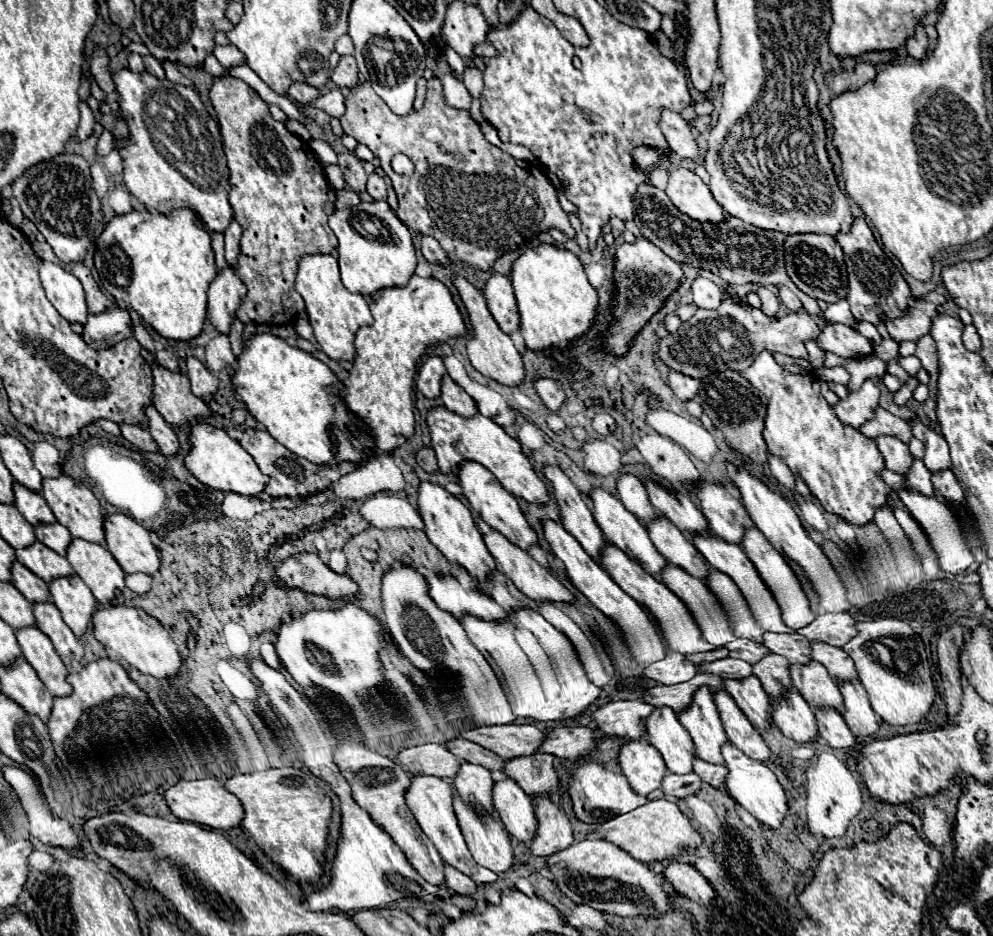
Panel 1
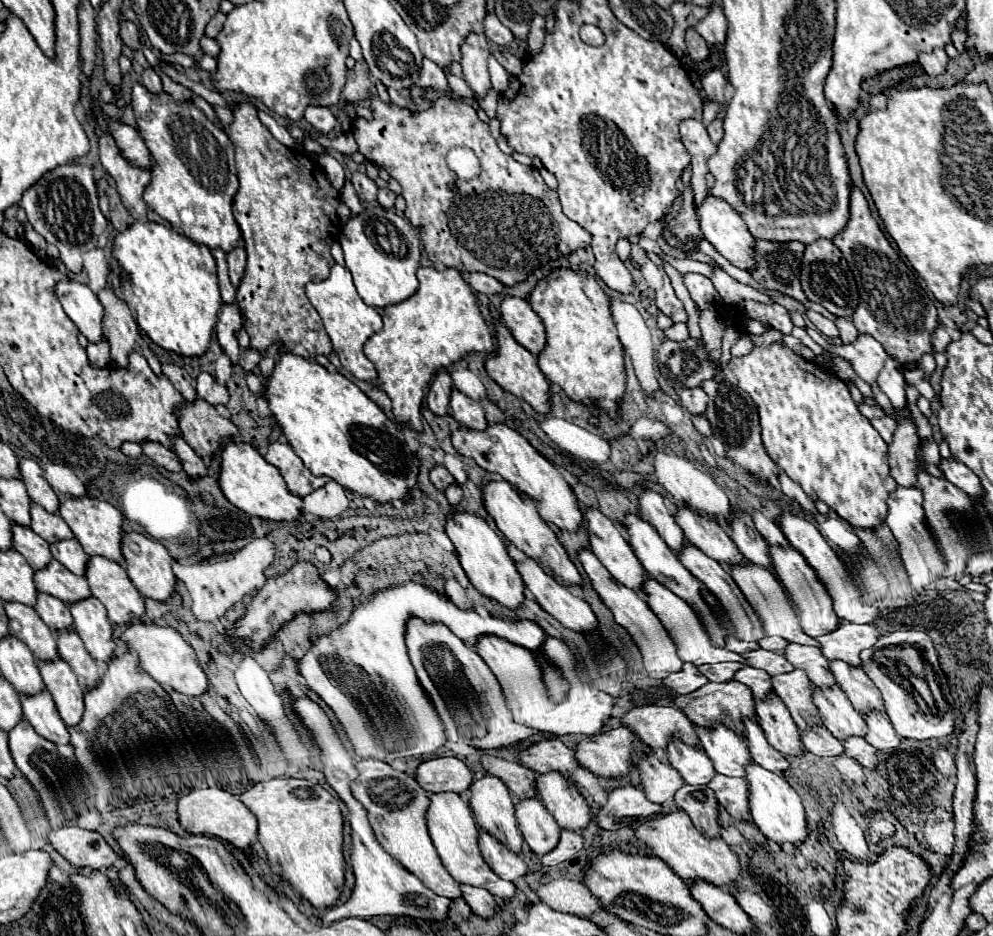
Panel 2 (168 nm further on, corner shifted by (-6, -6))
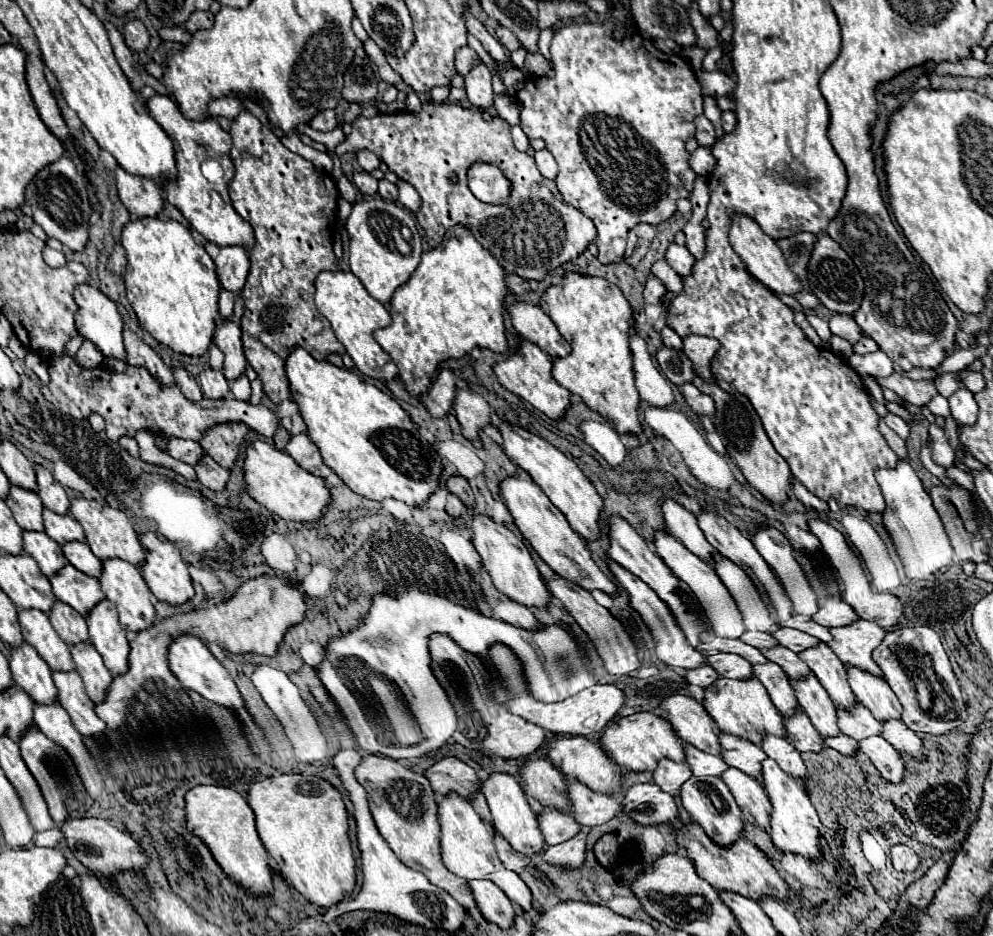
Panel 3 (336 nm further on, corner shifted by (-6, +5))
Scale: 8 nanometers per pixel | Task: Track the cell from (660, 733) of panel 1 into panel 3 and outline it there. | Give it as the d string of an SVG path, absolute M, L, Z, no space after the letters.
M684 745L686 747L686 763L690 765L694 775L714 775L720 777L722 771L728 769L726 761L720 755L710 755L704 753L692 745Z

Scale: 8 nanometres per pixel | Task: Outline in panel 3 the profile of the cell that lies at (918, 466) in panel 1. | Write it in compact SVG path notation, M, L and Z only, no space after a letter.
M898 461L894 469L878 469L876 481L882 487L882 495L886 499L886 509L882 513L882 521L886 531L890 533L896 551L904 563L904 571L908 579L928 579L940 569L944 571L952 563L952 545L944 531L944 525L932 507L930 495L924 491L922 481L914 473L908 461Z

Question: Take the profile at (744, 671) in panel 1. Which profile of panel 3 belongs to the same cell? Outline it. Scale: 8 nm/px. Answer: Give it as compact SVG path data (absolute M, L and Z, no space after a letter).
M770 661L766 665L754 665L754 677L760 679L772 703L784 717L792 717L800 709L798 699L794 695L794 687L780 665L770 663Z

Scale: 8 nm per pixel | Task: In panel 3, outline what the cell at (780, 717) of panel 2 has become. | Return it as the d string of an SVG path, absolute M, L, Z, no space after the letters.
M798 711L792 717L784 719L786 731L788 731L788 741L798 749L798 751L814 751L820 753L824 749L824 737L814 729L810 723L808 715Z

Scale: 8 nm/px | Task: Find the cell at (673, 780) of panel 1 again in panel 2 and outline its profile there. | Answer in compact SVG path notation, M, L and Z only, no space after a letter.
M684 784L674 794L674 802L678 808L682 808L690 816L690 820L698 830L704 830L702 834L706 834L708 838L718 836L718 828L720 828L718 800L708 786Z

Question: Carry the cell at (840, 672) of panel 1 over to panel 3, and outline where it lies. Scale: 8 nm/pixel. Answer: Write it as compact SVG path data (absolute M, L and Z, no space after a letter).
M850 665L846 669L848 669L848 681L854 695L880 723L888 719L900 719L902 705L884 679L874 677Z

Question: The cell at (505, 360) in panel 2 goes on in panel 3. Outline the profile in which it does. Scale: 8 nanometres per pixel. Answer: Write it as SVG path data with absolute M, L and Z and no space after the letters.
M522 341L518 351L510 355L506 361L500 361L494 365L494 373L498 381L512 391L514 395L520 395L528 403L532 403L538 411L546 413L550 419L564 419L566 411L570 407L570 391L560 387L552 377L552 359L534 343Z

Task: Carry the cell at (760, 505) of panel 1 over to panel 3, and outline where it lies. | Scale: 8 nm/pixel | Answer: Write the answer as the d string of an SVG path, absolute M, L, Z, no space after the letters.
M820 519L810 521L810 531L820 539L822 551L828 555L830 563L838 569L838 573L840 573L840 577L842 577L842 581L844 581L844 587L846 587L844 601L854 607L854 611L858 613L858 617L860 617L860 619L868 619L868 621L880 625L882 629L890 629L890 627L898 625L900 619L904 617L904 605L902 605L900 599L898 599L896 595L892 595L892 593L874 593L874 591L870 589L868 579L866 579L866 575L864 575L864 571L862 571L862 565L860 565L858 557L854 555L854 551L850 549L850 545L848 545L848 541L844 539L844 535L842 535L838 529L834 529L832 525L828 525L828 523L820 521Z

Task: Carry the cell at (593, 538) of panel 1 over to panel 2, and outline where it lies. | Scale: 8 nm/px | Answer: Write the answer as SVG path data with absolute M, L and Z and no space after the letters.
M586 508L584 518L588 522L590 548L596 558L618 582L638 590L646 580L646 572L622 536L622 530L596 508Z

